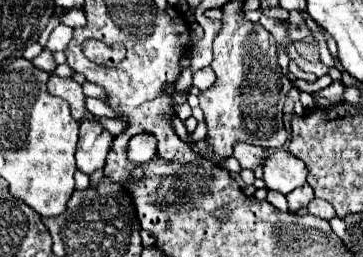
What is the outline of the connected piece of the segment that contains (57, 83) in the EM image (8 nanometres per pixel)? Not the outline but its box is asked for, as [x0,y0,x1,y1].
[47,76,85,120]

